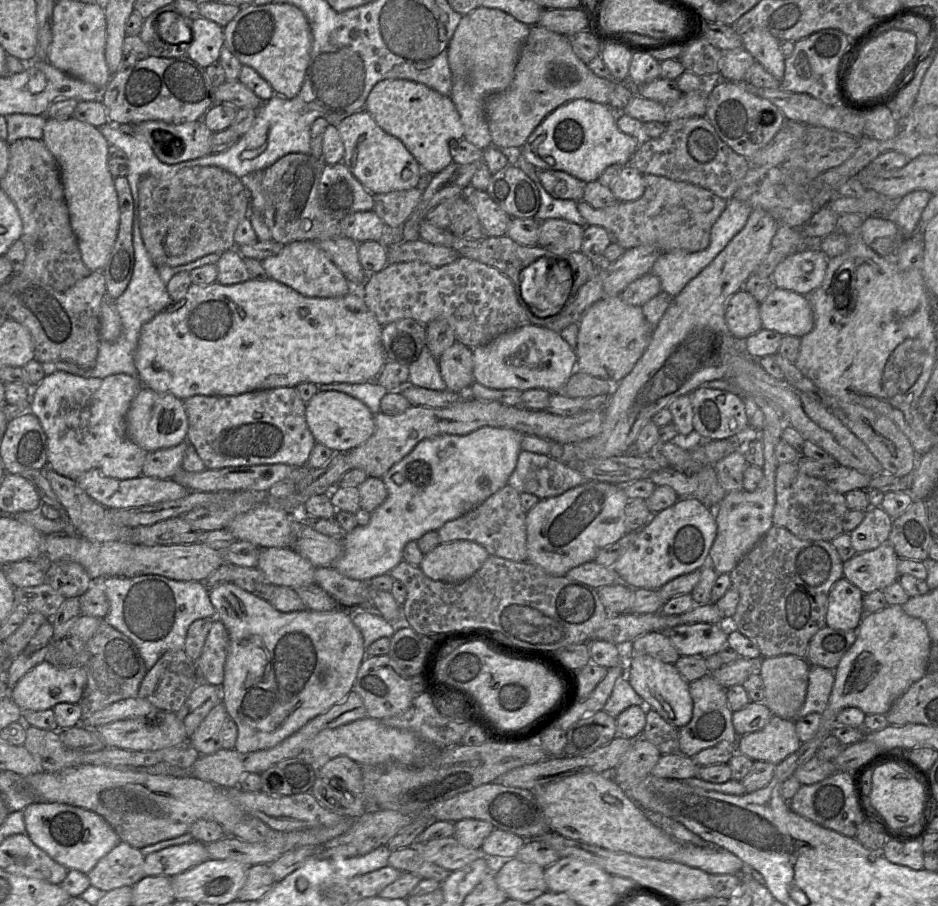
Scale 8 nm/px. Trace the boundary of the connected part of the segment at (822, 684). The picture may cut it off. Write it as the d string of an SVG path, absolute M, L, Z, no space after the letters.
M810 665L806 699L797 712L795 720L810 713L822 714L827 706L835 681L834 671L816 665Z

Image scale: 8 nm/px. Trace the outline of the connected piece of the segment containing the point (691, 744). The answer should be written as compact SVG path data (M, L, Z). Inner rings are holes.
M710 674L689 684L693 700L692 718L688 724L679 728L680 754L693 757L703 749L716 745L735 745L739 737L732 723L733 711L727 700L727 688L721 686Z

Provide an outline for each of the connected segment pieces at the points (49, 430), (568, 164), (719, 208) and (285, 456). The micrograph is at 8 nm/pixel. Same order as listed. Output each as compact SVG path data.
M56 371L45 375L44 379L32 389L30 411L39 419L47 436L48 467L74 481L90 470L98 470L106 477L119 480L142 476L142 468L148 452L129 438L126 429L126 413L142 387L139 379L127 374L115 374L105 378L84 378L65 371Z
M586 99L568 101L534 129L521 148L522 157L537 170L564 171L586 183L597 181L607 167L628 165L640 145L618 128L617 116L607 104Z
M644 175L644 183L644 194L635 201L616 202L599 209L581 200L577 209L588 225L605 228L611 242L625 250L642 245L655 246L663 253L693 253L706 249L710 244L711 228L725 210L727 200L700 186L663 176Z
M295 387L257 390L236 396L197 395L184 400L183 404L188 417L187 441L193 445L206 469L272 464L303 467L307 466L317 443L306 422L307 404L301 400Z

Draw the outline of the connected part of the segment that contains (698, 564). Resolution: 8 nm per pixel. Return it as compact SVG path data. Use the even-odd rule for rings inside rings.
M685 497L679 498L671 507L652 514L612 566L620 581L634 589L658 590L672 579L706 566L717 536L716 508L708 508L693 497Z

